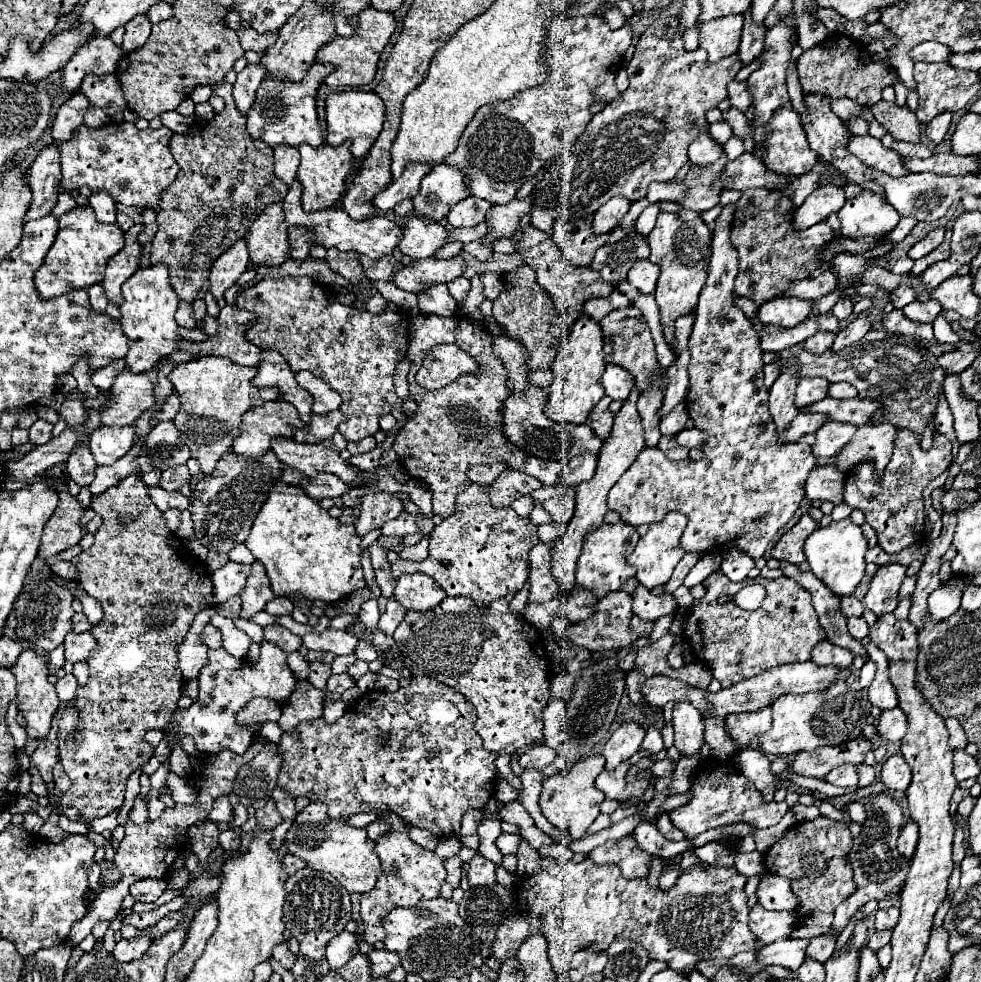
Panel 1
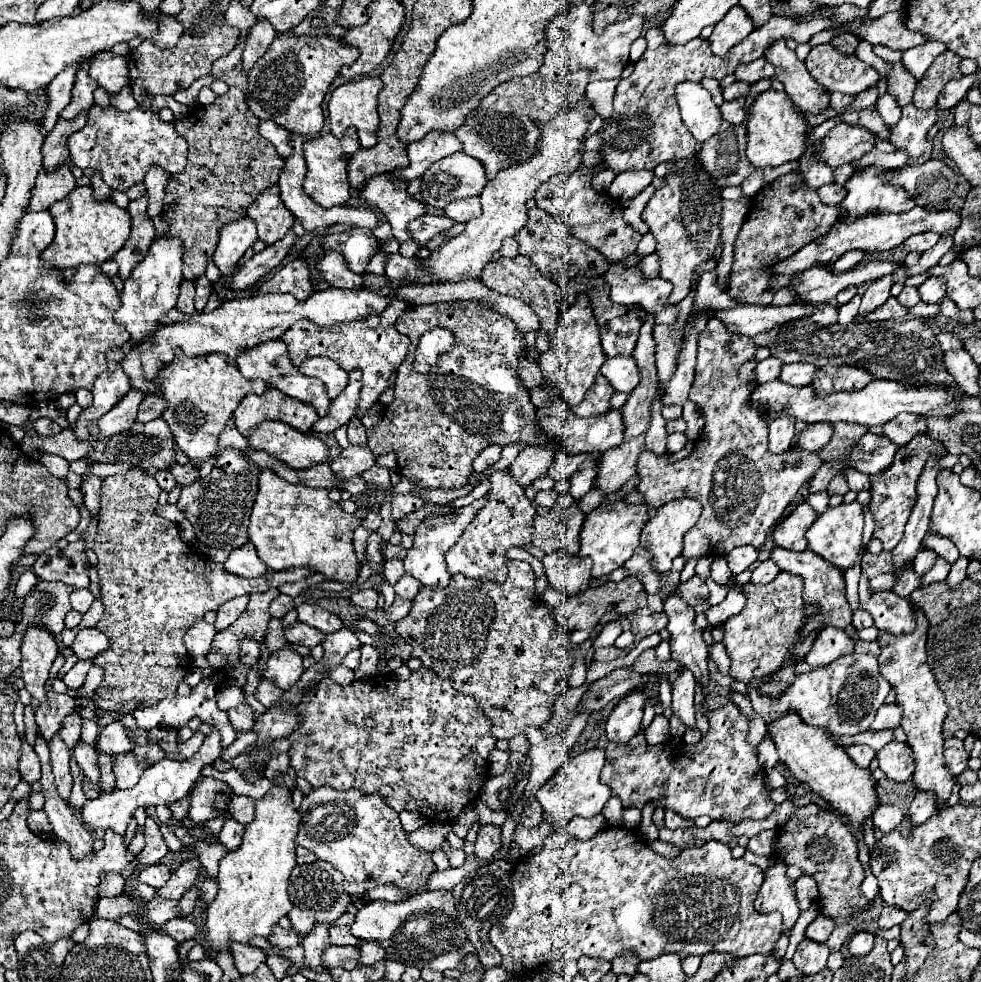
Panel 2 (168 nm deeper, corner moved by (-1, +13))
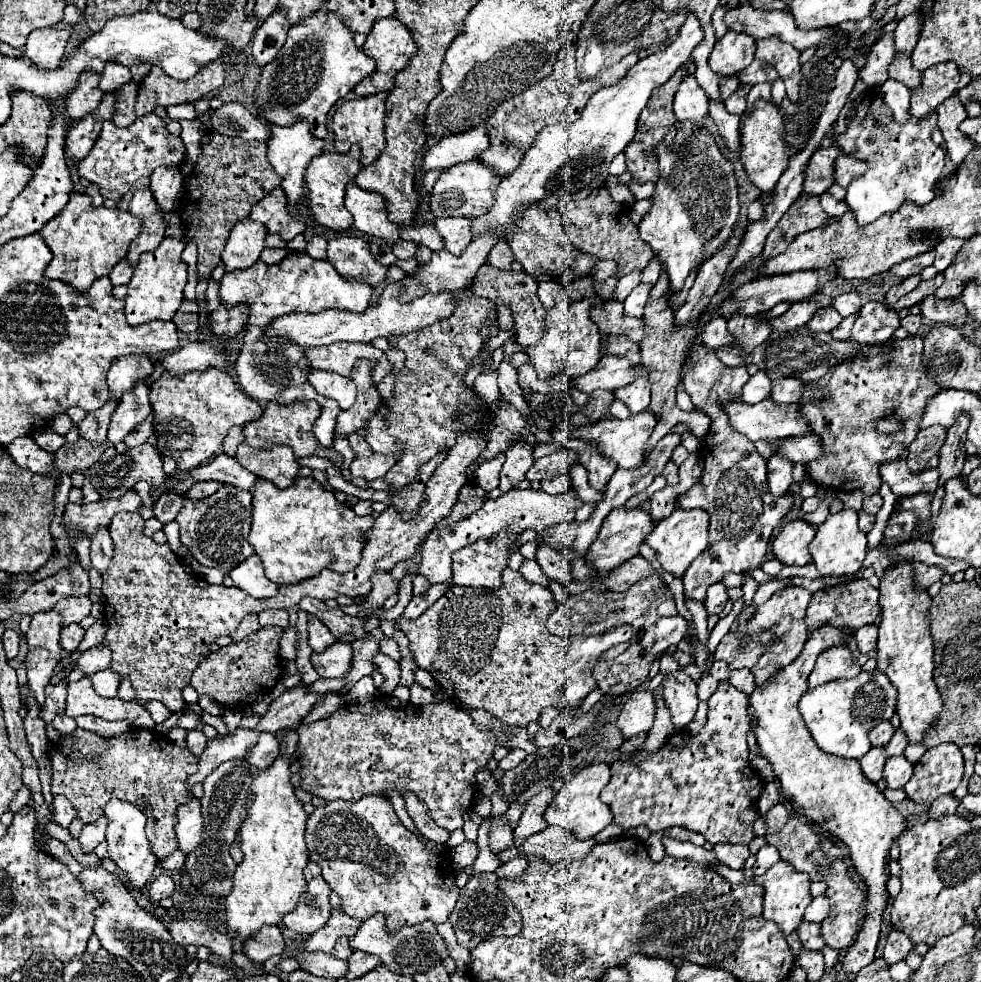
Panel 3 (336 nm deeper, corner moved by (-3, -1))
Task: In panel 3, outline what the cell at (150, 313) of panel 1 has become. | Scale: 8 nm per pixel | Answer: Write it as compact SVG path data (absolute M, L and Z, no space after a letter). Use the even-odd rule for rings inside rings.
M164 238L156 250L140 254L132 280L128 282L128 296L124 300L126 302L124 314L130 326L152 322L152 320L172 320L174 318L174 314L178 312L182 304L182 298L184 298L182 292L186 286L186 276L188 276L186 264L180 258L184 248L186 248L184 240Z

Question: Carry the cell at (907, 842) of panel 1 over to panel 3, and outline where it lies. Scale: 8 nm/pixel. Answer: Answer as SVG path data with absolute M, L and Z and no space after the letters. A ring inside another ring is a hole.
M944 794L944 796L936 798L936 802L932 802L930 818L940 818L940 816L956 814L958 806L960 806L960 802L954 798L954 794Z

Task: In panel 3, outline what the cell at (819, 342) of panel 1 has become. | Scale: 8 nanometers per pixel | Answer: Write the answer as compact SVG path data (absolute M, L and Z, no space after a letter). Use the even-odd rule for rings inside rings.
M820 308L810 320L808 320L808 328L814 332L832 332L838 324L840 324L842 316L834 310L834 308Z

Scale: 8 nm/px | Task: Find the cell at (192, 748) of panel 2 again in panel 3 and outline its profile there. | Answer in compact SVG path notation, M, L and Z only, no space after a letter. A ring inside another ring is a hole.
M130 726L128 732L116 736L98 736L76 728L74 734L60 734L58 740L50 740L48 758L52 766L52 794L66 796L84 824L92 824L98 816L104 816L104 806L112 798L134 806L144 802L144 806L138 808L148 820L146 836L152 854L164 860L176 850L172 818L178 806L192 800L187 780L190 774L198 772L198 758L192 758L186 748L164 744L160 732L140 730L138 726Z

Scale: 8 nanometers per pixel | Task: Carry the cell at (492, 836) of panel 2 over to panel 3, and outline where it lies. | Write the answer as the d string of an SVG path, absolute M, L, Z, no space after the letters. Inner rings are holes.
M504 814L492 818L492 824L490 824L490 850L496 854L496 852L502 852L508 846L512 846L512 832L514 832L514 828L504 820Z

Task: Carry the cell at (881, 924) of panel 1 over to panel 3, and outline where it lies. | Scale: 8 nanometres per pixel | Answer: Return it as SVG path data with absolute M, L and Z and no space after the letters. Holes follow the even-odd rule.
M900 930L890 932L886 948L884 948L884 960L886 960L886 964L892 966L892 964L904 960L912 948L914 948L914 944L910 942L910 938L904 932L900 932Z

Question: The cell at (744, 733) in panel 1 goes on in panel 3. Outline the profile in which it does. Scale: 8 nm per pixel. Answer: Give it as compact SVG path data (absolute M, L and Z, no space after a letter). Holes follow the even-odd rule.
M720 682L718 690L708 700L708 722L698 734L676 732L670 742L666 742L660 752L648 756L642 764L614 762L612 778L602 790L602 802L612 810L614 822L622 828L636 828L640 824L648 826L652 832L660 832L672 826L684 826L688 830L700 832L710 844L730 842L730 844L750 844L754 838L752 826L744 824L738 816L746 808L754 806L762 794L762 778L748 764L748 744L746 736L750 730L748 716L748 696L736 690L728 682Z

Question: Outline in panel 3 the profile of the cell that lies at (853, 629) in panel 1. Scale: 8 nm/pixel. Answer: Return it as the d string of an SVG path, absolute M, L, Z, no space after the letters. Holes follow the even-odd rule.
M870 624L870 626L862 626L860 630L856 630L856 642L858 642L858 650L862 654L868 654L870 650L876 648L876 638L878 638L878 626Z

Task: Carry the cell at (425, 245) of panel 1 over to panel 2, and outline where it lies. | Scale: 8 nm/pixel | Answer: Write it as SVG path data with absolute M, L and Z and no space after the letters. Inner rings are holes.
M392 174L374 176L370 182L366 182L360 196L386 214L386 220L392 226L392 232L398 242L410 240L412 234L408 230L408 224L426 214L424 204L408 196L406 184L394 180Z

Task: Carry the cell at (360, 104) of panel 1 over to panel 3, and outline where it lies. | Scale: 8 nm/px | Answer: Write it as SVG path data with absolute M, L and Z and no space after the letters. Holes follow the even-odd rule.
M380 92L374 96L348 100L336 110L336 114L334 114L334 148L336 148L336 152L344 154L350 150L352 144L358 144L362 150L362 158L360 158L362 166L368 166L372 160L376 160L380 156L380 152L386 146L386 140L384 140L384 100L386 100L386 92Z

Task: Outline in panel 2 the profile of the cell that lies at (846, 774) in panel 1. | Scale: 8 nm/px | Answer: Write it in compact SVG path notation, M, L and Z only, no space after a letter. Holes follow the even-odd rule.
M850 746L846 748L846 754L860 766L860 768L868 768L870 760L876 756L876 752L870 746Z

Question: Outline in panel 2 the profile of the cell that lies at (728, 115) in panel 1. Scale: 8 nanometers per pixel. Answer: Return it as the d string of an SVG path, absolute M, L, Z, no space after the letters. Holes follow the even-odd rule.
M734 82L734 84L730 84L730 86L726 86L726 88L722 90L722 96L724 96L726 102L730 102L730 100L738 100L738 98L742 98L742 96L748 94L748 88L750 88L748 84Z

